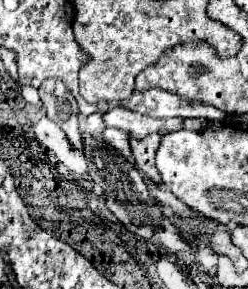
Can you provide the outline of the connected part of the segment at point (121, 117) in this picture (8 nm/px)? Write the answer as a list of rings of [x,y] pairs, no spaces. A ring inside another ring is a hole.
[[[122,106],[110,108],[108,112],[104,112],[102,120],[104,120],[106,128],[118,128],[124,134],[128,134],[130,138],[138,138],[138,140],[152,132],[160,132],[160,130],[176,132],[176,130],[184,128],[184,120],[180,120],[180,118],[156,120],[156,118],[148,118],[144,114],[132,112],[128,108],[122,108]]]

